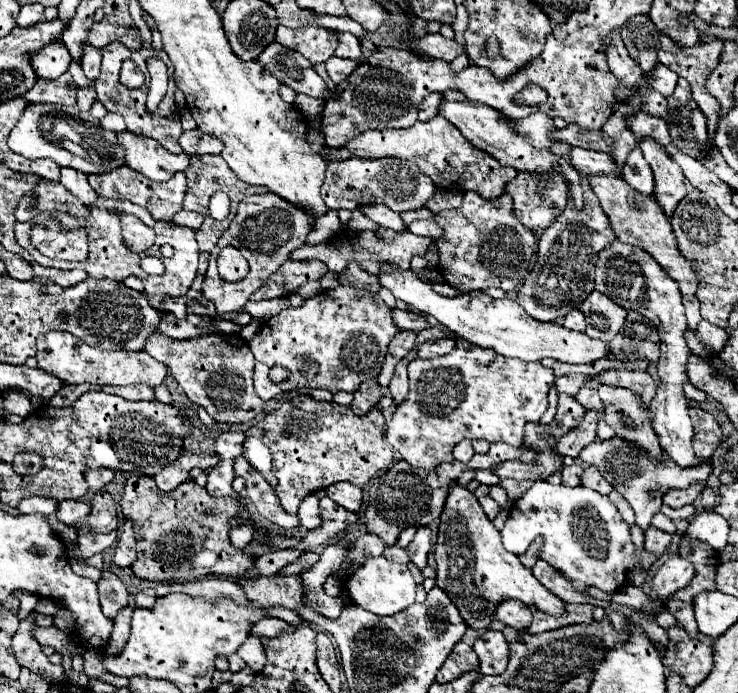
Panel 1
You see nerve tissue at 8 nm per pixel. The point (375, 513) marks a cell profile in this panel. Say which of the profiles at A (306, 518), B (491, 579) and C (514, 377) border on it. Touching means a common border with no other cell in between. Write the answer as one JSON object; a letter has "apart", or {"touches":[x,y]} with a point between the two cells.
{"A":"apart","B":{"touches":[446,500]},"C":{"touches":[417,467]}}

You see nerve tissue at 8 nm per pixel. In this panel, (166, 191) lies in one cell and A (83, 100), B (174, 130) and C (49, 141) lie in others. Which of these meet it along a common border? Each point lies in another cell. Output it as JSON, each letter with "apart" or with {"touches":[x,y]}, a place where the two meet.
{"A":"apart","B":"apart","C":{"touches":[107,171]}}

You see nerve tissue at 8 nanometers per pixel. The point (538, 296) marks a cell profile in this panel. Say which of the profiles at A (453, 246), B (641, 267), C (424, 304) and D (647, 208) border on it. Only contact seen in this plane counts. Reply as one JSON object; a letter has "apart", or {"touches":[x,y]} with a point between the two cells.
{"A":{"touches":[532,263]},"B":{"touches":[596,262]},"C":{"touches":[534,317]},"D":{"touches":[602,208]}}

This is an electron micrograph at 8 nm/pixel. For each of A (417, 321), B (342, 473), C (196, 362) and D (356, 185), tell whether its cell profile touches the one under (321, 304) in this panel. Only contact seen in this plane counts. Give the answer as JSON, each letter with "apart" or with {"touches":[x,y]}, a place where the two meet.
{"A":{"touches":[394,320]},"B":{"touches":[301,389]},"C":{"touches":[253,372]},"D":"apart"}

